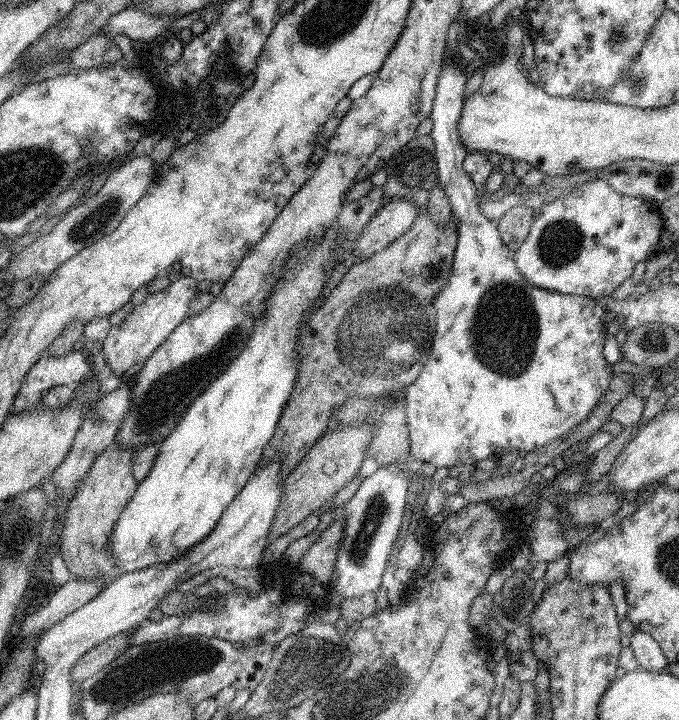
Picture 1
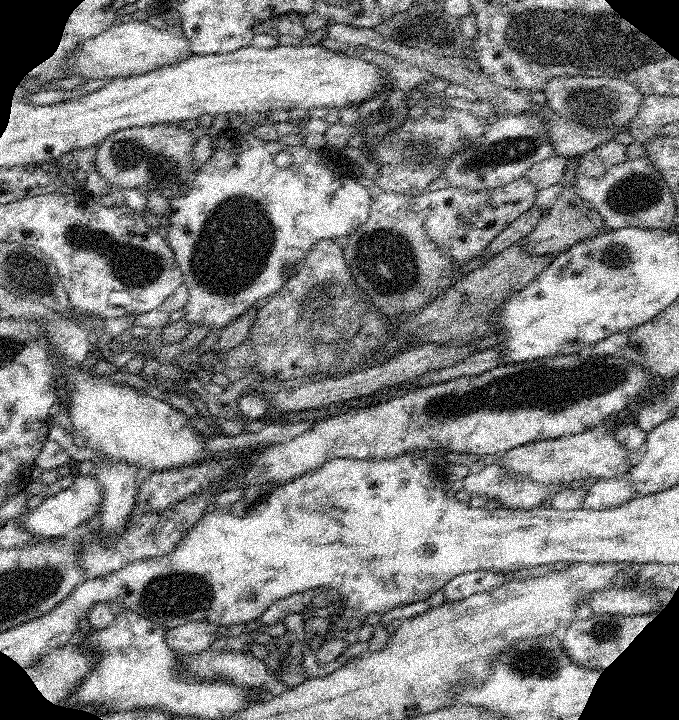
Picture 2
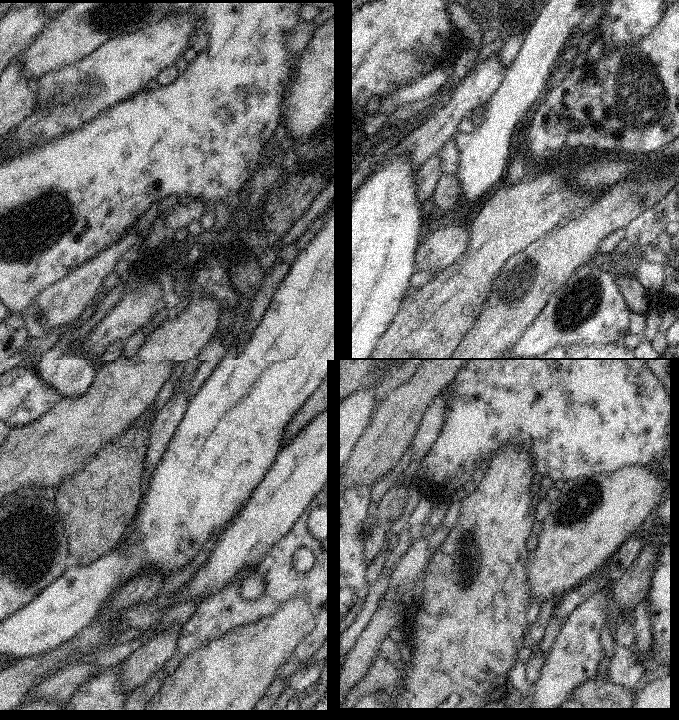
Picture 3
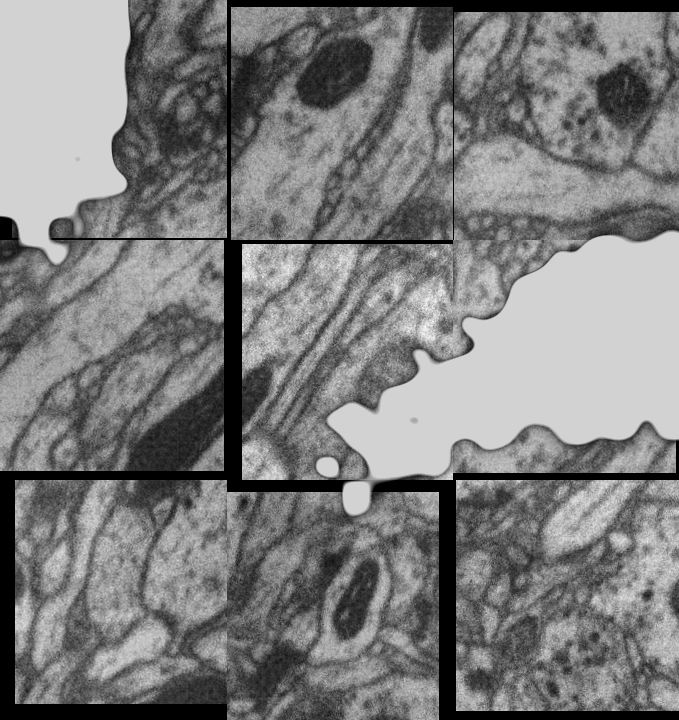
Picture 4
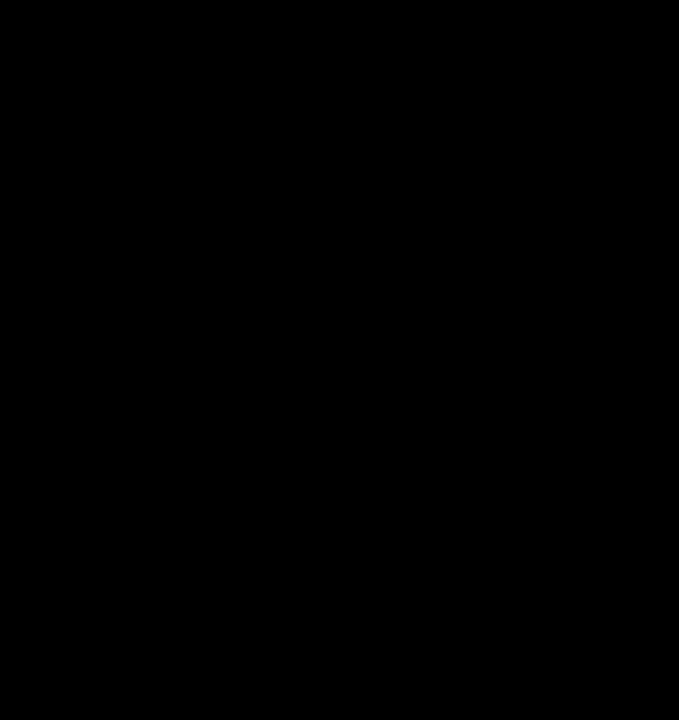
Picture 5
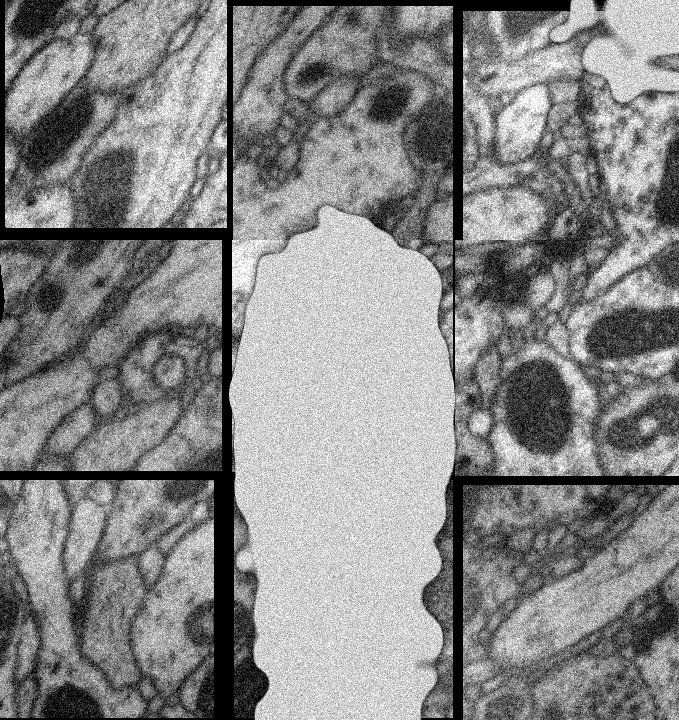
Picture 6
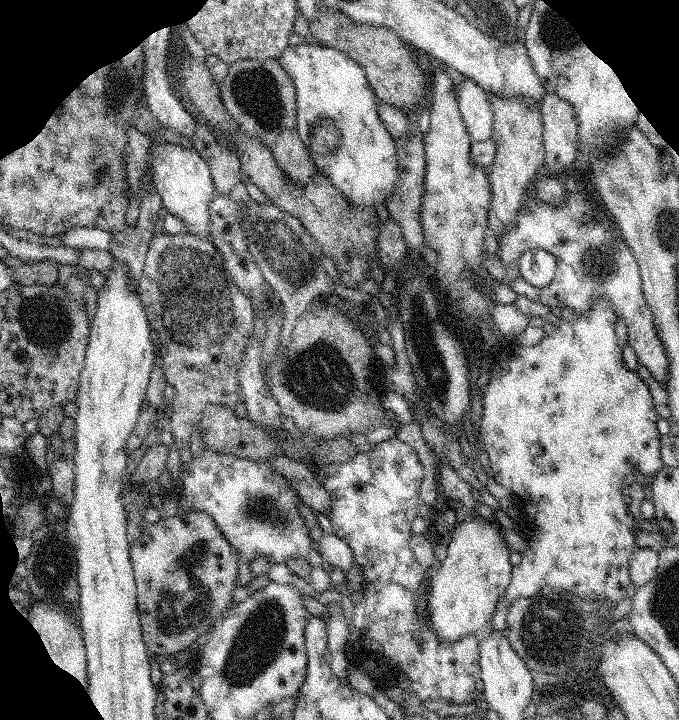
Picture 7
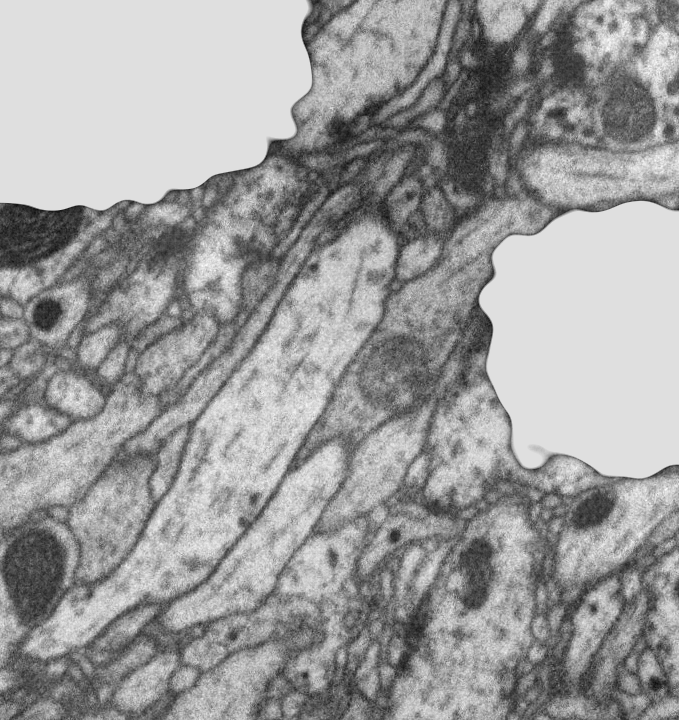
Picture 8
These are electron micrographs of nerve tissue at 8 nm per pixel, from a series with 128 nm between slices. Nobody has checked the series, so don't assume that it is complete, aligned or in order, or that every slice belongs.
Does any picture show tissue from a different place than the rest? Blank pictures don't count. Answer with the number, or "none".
none

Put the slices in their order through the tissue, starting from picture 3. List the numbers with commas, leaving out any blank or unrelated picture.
3, 8, 1, 4, 2, 6, 7

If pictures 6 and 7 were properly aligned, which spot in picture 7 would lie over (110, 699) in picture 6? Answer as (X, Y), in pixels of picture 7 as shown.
(335, 16)

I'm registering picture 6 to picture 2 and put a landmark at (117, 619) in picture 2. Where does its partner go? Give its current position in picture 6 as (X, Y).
(423, 45)

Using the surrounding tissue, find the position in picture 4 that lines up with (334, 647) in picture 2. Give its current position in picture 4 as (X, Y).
(183, 126)

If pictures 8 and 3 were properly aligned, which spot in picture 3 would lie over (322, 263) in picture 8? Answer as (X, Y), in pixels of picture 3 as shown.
(316, 265)

